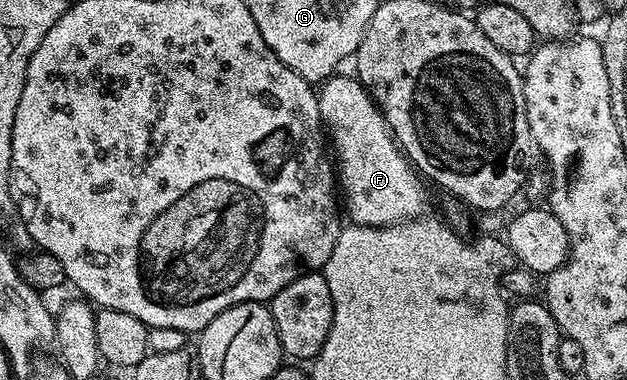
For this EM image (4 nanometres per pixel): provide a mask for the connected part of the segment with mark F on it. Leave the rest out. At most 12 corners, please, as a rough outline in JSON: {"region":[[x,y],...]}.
{"region":[[353,75],[317,89],[351,224],[426,208],[423,177]]}

